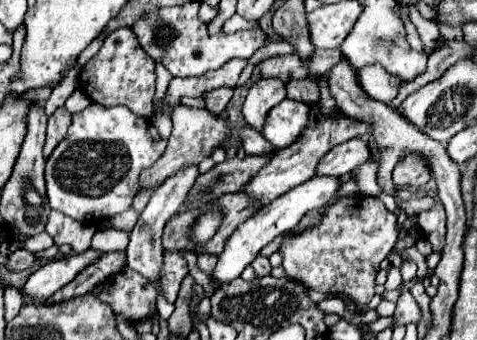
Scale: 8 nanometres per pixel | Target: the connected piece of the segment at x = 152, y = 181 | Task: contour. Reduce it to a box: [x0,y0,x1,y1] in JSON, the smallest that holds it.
[140,104,230,190]

